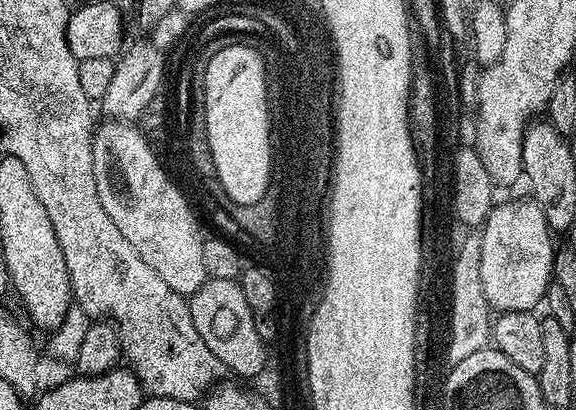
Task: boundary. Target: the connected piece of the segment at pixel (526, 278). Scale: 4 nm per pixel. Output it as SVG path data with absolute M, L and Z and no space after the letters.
M524 197L492 206L479 237L481 280L492 310L532 312L534 306L546 298L553 279L556 253L551 238L553 233L545 215L534 200Z

